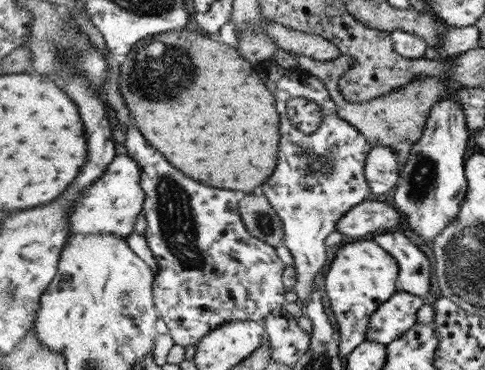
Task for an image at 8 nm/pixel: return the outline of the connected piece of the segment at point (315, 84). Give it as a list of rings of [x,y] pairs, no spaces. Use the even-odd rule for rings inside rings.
[[[268,61],[261,63],[265,67],[261,69],[261,75],[265,75],[265,83],[269,83],[273,91],[277,91],[277,107],[281,107],[281,135],[285,135],[285,139],[281,139],[281,163],[277,163],[273,179],[269,179],[269,183],[263,183],[261,189],[283,221],[283,245],[287,246],[295,259],[293,265],[297,275],[294,292],[299,297],[297,304],[304,308],[308,299],[311,299],[309,287],[315,279],[315,273],[325,265],[325,237],[336,232],[337,223],[349,210],[372,195],[372,189],[364,175],[364,167],[372,147],[358,128],[337,115],[336,103],[318,77],[305,74],[297,68],[270,65]],[[293,97],[311,99],[323,110],[321,125],[309,135],[301,133],[285,115],[287,100]]]

